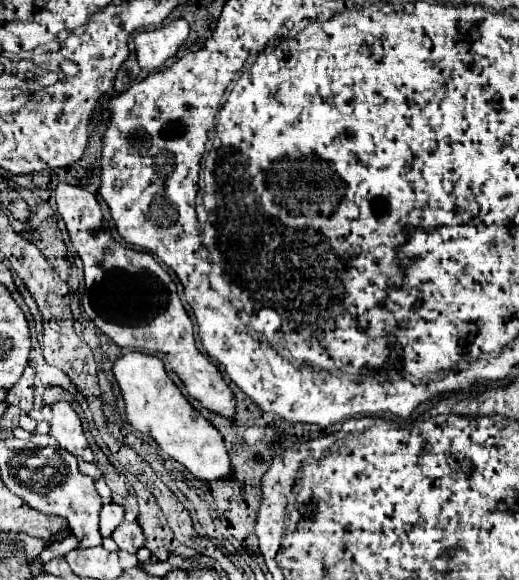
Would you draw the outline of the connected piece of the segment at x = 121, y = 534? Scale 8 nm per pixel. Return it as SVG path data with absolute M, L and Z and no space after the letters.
M122 522L114 532L112 532L112 538L116 540L118 548L120 550L128 550L128 552L136 552L144 546L144 534L142 534L142 528L136 524L136 522Z

